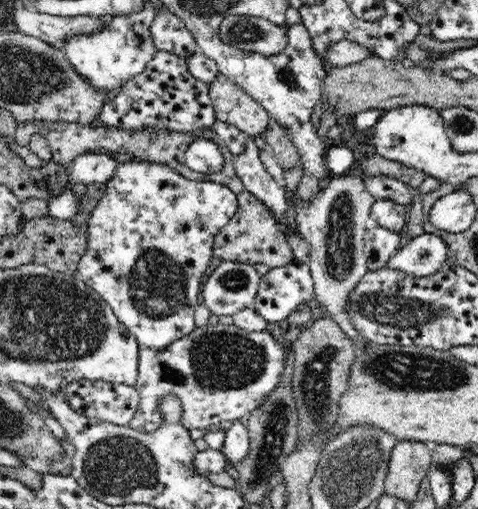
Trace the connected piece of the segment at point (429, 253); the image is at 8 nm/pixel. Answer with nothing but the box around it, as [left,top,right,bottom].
[386,232,450,275]

